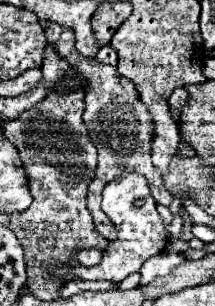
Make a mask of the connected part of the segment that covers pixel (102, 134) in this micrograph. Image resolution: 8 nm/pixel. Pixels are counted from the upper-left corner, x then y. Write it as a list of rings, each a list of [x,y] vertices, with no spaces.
[[[42,23],[46,39],[50,45],[54,45],[56,53],[74,65],[74,69],[82,75],[84,79],[84,91],[86,91],[86,111],[84,111],[84,123],[88,127],[90,139],[94,141],[96,149],[98,149],[98,169],[96,169],[96,177],[90,183],[88,189],[88,211],[94,217],[96,229],[102,237],[110,239],[116,237],[116,227],[112,225],[112,221],[108,221],[106,213],[100,209],[100,197],[102,197],[102,189],[116,177],[120,177],[124,171],[136,171],[140,175],[144,175],[148,179],[148,187],[152,191],[152,197],[156,199],[158,205],[168,207],[172,203],[172,195],[166,191],[162,177],[158,175],[156,167],[150,161],[150,145],[152,145],[152,137],[154,137],[154,125],[148,113],[148,107],[140,101],[138,91],[134,87],[132,81],[128,81],[126,77],[122,77],[116,67],[112,65],[104,65],[98,63],[94,59],[88,59],[84,55],[80,55],[74,47],[74,33],[70,29],[64,29],[60,25],[54,23]]]

